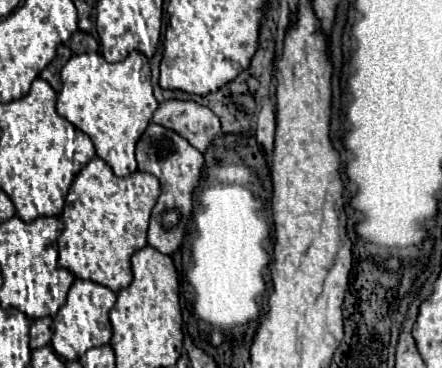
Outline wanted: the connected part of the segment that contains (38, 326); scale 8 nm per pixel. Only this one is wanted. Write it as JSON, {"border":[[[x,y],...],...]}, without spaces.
{"border":[[[39,318],[31,322],[31,350],[43,348],[51,342],[53,336],[53,320],[51,318]]]}

